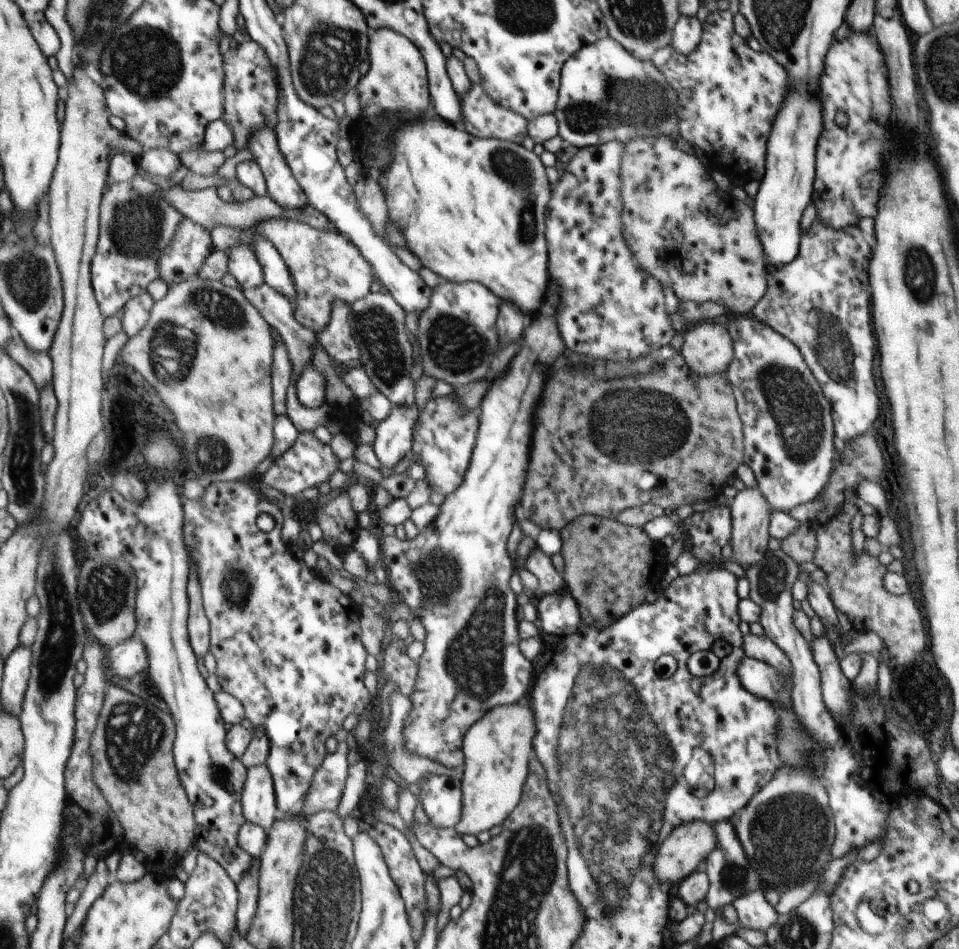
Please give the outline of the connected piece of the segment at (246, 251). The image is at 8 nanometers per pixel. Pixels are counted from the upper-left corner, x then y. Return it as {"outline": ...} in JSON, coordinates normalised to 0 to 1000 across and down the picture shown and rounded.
{"outline":[[[259,258],[240,262],[238,287],[253,305],[270,303],[277,297],[269,270],[265,262]]]}

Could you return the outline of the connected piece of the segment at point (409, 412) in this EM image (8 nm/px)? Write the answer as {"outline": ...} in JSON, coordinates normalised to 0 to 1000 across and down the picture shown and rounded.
{"outline":[[[432,424],[423,429],[409,427],[401,440],[395,444],[390,452],[391,464],[387,470],[396,487],[395,493],[409,493],[426,479],[436,435]]]}

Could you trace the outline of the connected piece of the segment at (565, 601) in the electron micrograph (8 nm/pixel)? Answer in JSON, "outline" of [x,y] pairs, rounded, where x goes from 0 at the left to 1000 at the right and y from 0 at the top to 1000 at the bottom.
{"outline":[[[590,620],[565,627],[559,639],[558,655],[562,665],[584,672],[602,668],[606,662],[602,640]]]}

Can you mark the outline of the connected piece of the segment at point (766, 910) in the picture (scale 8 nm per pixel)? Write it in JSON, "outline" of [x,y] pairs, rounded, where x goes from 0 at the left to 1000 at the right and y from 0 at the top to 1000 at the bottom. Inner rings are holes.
{"outline":[[[786,938],[769,944],[762,950],[769,962],[770,976],[797,981],[810,967],[810,962],[798,949],[797,938]]]}

